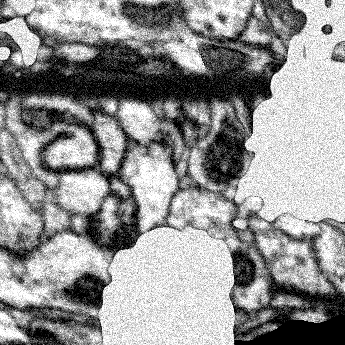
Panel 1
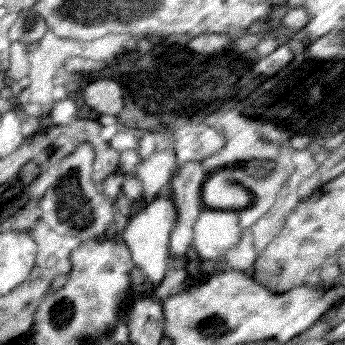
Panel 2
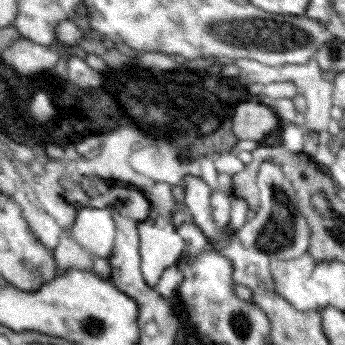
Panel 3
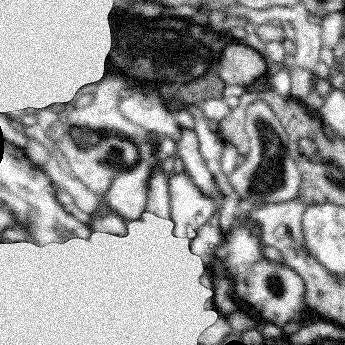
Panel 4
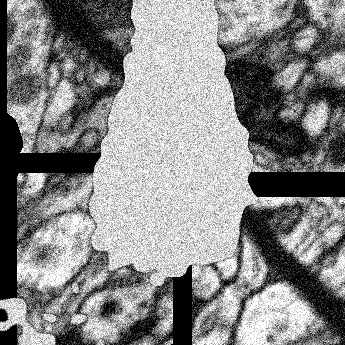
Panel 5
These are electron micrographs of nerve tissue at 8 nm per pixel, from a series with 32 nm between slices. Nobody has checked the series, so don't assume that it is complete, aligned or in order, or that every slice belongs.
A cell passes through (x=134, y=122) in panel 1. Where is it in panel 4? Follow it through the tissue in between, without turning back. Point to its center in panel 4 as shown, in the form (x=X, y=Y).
(x=195, y=170)

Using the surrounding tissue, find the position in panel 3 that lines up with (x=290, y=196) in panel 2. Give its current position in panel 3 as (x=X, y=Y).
(x=20, y=189)

